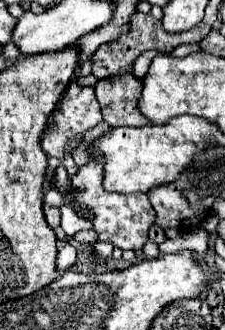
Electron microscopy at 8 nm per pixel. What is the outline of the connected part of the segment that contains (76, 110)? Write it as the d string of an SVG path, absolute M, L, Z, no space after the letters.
M69 86L61 98L59 110L53 112L53 126L41 140L43 150L49 156L59 160L67 154L67 142L75 136L81 136L81 144L85 142L85 134L101 122L99 102L95 100L93 88L77 88Z

